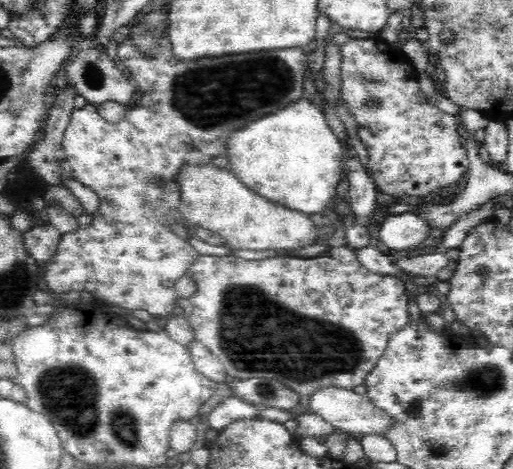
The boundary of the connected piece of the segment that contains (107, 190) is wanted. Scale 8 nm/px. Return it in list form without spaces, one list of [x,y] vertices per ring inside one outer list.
[[[167,30],[165,31],[165,37],[159,41],[159,49],[157,49],[157,53],[153,57],[146,57],[130,40],[130,34],[125,41],[118,44],[118,56],[119,61],[122,61],[123,65],[127,67],[126,72],[130,80],[143,91],[141,105],[138,104],[135,108],[126,111],[124,119],[117,123],[107,122],[103,119],[97,112],[99,105],[95,104],[87,103],[82,108],[75,108],[75,111],[71,113],[69,125],[65,130],[65,135],[63,135],[63,141],[61,141],[63,154],[65,154],[66,161],[73,168],[74,179],[87,187],[91,187],[97,193],[100,205],[99,209],[92,215],[92,221],[87,228],[79,228],[73,233],[61,235],[59,251],[53,257],[51,263],[48,264],[48,269],[45,269],[44,279],[48,289],[51,289],[54,293],[87,291],[93,297],[100,298],[100,301],[105,302],[107,305],[119,306],[128,311],[145,310],[155,320],[157,318],[165,318],[167,315],[172,316],[172,311],[178,303],[175,283],[185,275],[185,270],[189,269],[189,266],[193,265],[197,257],[200,256],[200,253],[189,243],[189,240],[183,240],[175,235],[173,229],[170,228],[179,219],[176,212],[180,205],[181,192],[180,184],[177,180],[179,180],[179,175],[184,165],[207,165],[212,163],[212,159],[217,157],[217,155],[226,155],[226,145],[231,133],[236,132],[241,127],[245,127],[247,123],[251,123],[251,121],[255,121],[259,117],[265,117],[269,113],[275,113],[277,109],[283,109],[283,107],[288,107],[295,104],[298,100],[304,99],[303,79],[305,79],[307,69],[310,68],[307,54],[300,47],[272,49],[269,50],[269,53],[237,53],[237,57],[209,57],[208,59],[192,60],[191,63],[189,61],[178,63],[171,51]]]

